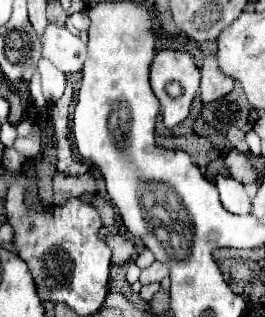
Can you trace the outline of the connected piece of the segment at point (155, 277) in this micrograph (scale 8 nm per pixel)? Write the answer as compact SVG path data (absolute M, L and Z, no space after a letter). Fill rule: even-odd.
M154 261L148 269L142 271L140 283L148 285L148 283L154 283L154 281L162 281L166 275L168 275L168 265L162 263L162 261Z

